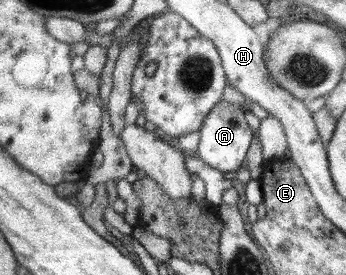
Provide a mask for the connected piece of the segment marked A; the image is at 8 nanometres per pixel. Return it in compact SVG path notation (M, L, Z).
M221 99L207 113L199 130L200 141L197 156L202 158L208 166L217 168L223 173L237 171L241 169L241 164L248 154L253 139L252 132L245 119L245 110L236 103Z

